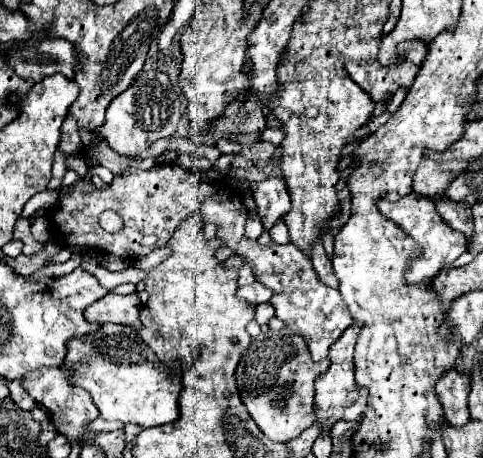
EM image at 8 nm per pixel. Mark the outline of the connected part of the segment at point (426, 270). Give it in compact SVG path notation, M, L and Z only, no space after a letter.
M408 194L404 198L400 198L398 202L388 202L388 200L378 200L378 210L392 220L394 224L398 224L400 228L404 228L406 234L410 234L410 238L422 248L422 252L410 262L404 280L406 284L414 284L414 282L426 282L426 280L434 280L448 264L452 264L464 250L466 250L466 236L462 232L452 230L448 224L442 222L442 218L436 212L436 206L430 198L426 196L418 196L418 194Z

